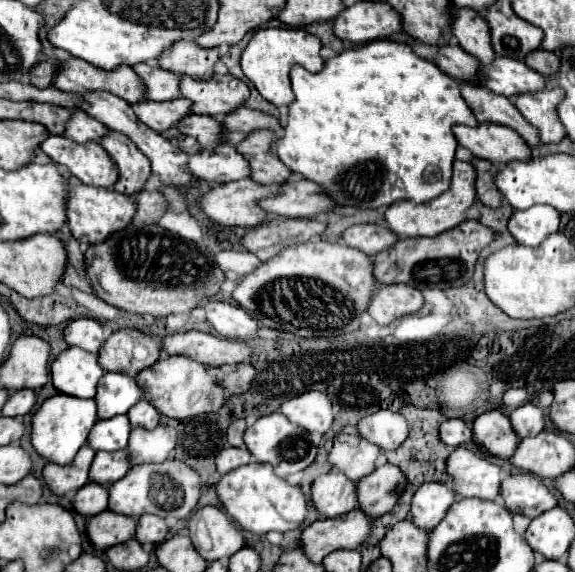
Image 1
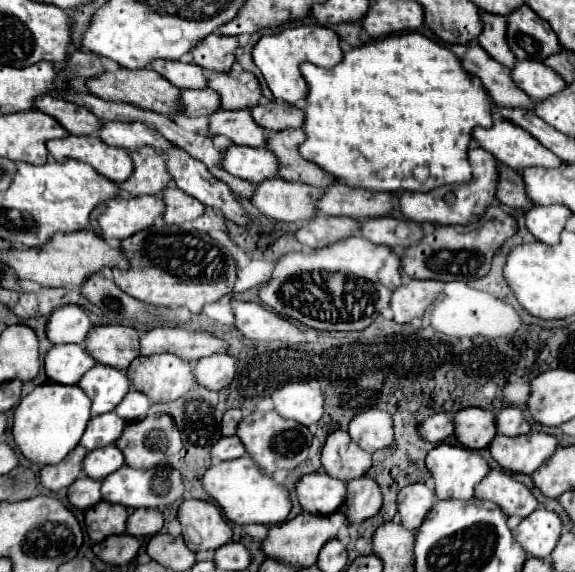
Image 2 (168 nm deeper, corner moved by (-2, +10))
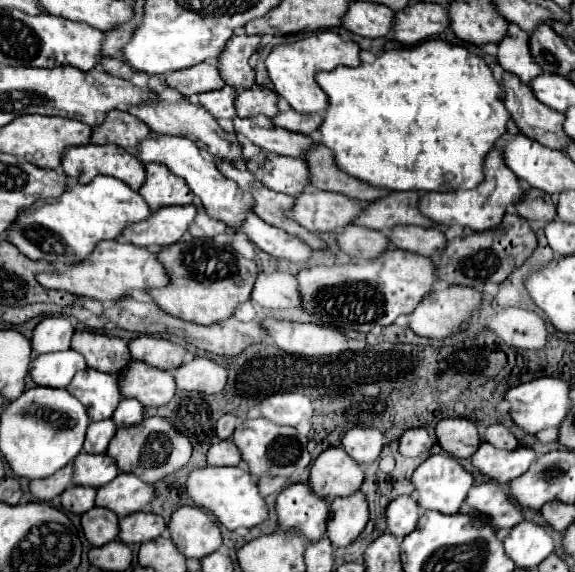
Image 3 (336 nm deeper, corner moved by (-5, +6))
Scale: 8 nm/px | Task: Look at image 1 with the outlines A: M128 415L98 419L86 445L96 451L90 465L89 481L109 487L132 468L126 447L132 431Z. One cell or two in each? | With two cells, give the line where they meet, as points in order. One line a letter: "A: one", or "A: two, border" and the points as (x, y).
A: two, border (124, 449), (116, 449), (114, 451), (99, 450), (96, 452)

